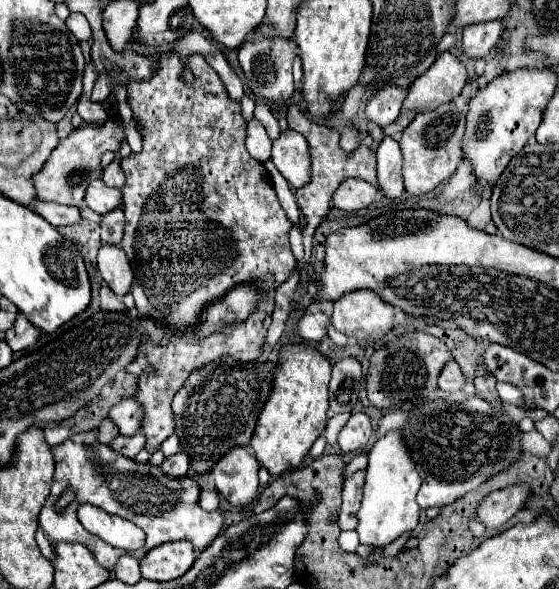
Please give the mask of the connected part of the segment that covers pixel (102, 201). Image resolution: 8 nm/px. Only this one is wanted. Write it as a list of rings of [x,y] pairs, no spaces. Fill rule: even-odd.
[[[97,177],[97,179],[91,179],[91,183],[87,187],[85,203],[87,203],[87,207],[91,207],[93,211],[103,215],[103,213],[121,205],[121,191],[113,189],[113,187],[107,187],[103,183],[103,179]]]

